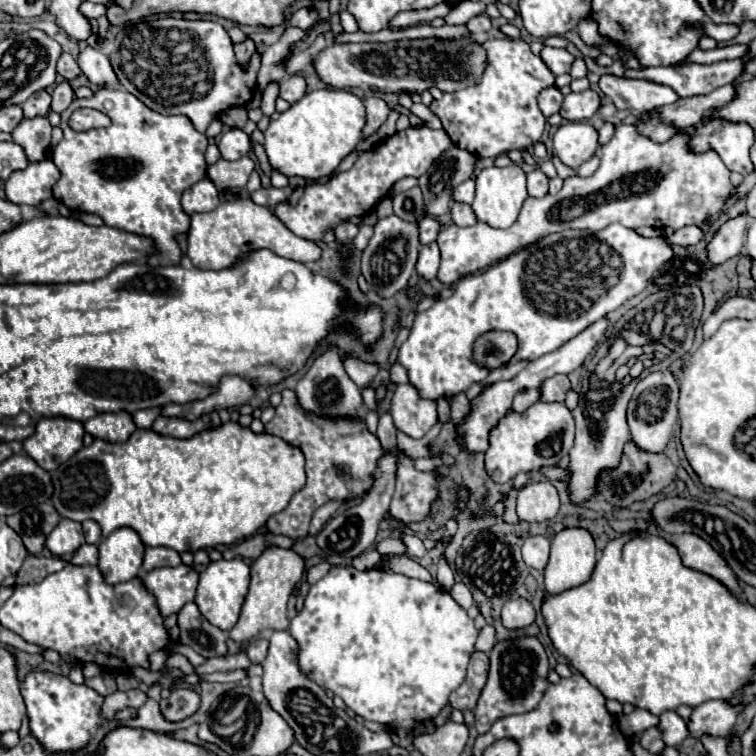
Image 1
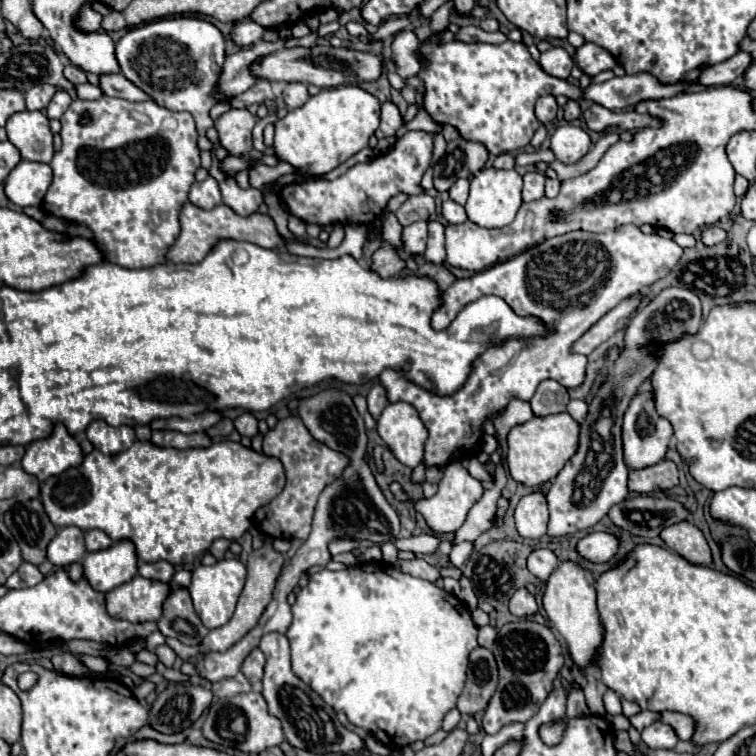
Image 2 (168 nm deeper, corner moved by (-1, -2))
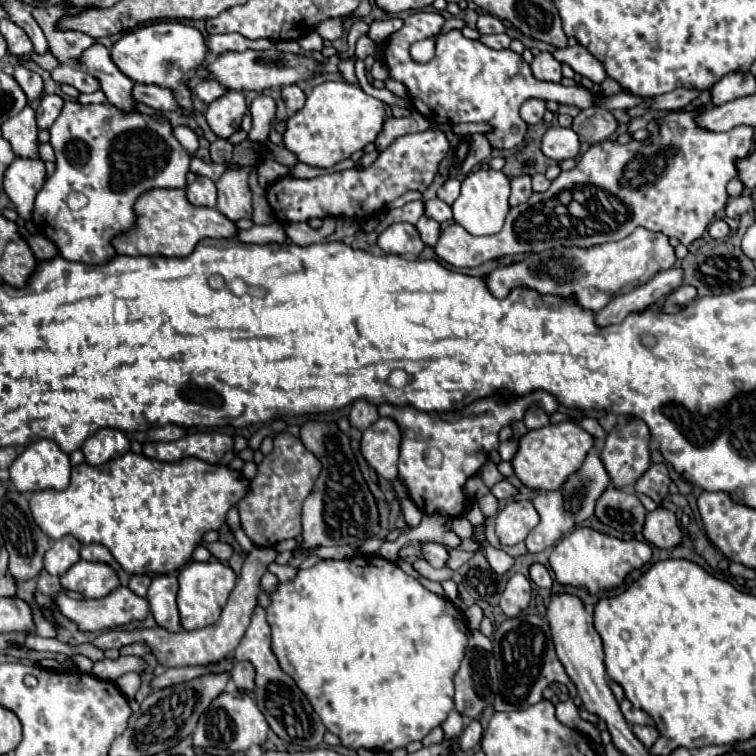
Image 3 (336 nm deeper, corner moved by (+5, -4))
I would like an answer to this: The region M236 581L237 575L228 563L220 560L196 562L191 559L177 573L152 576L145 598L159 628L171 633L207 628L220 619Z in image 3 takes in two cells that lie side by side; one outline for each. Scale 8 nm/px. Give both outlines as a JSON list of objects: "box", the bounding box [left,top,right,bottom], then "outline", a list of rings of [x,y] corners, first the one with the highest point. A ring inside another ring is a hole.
[{"box":[177,559,237,630],"outline":[[[191,559],[177,572],[179,590],[177,606],[180,613],[180,623],[184,630],[196,630],[212,626],[220,619],[224,605],[236,587],[237,575],[228,563],[214,560],[214,562],[196,562]]]},{"box":[147,573,184,633],"outline":[[[177,573],[152,576],[147,596],[150,611],[159,628],[171,633],[184,630],[180,623],[180,613],[177,606],[179,582]]]}]

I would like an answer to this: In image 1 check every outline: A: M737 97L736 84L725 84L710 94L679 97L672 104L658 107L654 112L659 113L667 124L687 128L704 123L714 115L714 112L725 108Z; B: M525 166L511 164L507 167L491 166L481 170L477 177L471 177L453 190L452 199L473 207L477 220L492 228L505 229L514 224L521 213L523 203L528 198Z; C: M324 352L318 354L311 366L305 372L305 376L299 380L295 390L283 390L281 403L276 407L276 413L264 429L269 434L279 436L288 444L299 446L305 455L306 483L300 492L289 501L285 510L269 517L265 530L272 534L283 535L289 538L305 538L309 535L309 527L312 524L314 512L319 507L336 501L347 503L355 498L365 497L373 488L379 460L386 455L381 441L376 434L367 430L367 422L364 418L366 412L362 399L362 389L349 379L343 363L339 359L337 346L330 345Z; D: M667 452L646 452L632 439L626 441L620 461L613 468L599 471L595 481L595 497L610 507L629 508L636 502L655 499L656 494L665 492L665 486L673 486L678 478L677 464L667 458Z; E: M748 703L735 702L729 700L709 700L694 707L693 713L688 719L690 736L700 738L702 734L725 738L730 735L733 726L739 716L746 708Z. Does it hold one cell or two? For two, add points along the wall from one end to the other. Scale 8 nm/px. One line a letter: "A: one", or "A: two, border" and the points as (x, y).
A: one
B: two, border (474, 177), (475, 191), (471, 204)
C: two, border (293, 391), (296, 393), (298, 403), (306, 411), (326, 416), (359, 415), (362, 418)
D: one
E: one

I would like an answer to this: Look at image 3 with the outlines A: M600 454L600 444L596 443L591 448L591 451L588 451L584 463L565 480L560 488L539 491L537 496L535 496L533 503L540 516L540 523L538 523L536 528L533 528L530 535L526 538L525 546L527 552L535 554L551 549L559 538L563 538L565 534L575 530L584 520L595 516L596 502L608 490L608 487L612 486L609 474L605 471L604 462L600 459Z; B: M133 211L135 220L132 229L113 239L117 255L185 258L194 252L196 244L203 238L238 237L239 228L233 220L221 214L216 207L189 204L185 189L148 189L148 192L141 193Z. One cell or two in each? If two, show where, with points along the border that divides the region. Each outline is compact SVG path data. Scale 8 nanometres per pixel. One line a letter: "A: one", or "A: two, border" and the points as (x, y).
A: one
B: one

